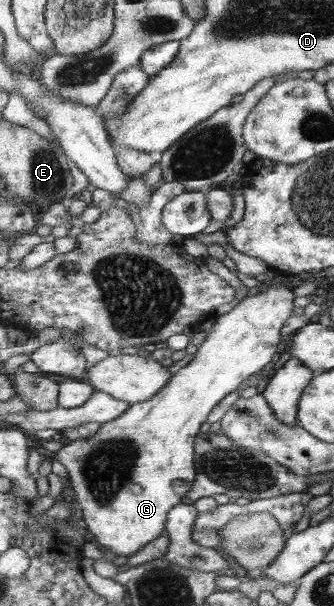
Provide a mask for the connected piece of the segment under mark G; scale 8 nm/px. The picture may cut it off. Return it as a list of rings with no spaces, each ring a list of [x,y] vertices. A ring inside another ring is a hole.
[[[284,280],[273,281],[266,283],[264,290],[259,294],[249,296],[239,301],[231,311],[214,316],[212,318],[211,327],[207,332],[207,337],[201,345],[198,345],[195,357],[184,368],[181,368],[173,375],[169,384],[163,388],[157,396],[154,396],[150,401],[133,404],[121,417],[103,424],[101,430],[90,439],[77,440],[73,443],[69,442],[56,452],[55,456],[57,460],[67,469],[71,479],[72,490],[75,492],[75,501],[79,503],[79,507],[82,510],[83,525],[94,535],[100,547],[106,547],[108,551],[114,555],[128,559],[137,552],[142,551],[146,545],[151,544],[152,541],[159,539],[159,537],[165,534],[168,515],[170,515],[171,510],[183,503],[187,494],[191,491],[191,488],[194,487],[196,476],[198,475],[198,468],[195,461],[196,439],[200,435],[203,423],[209,420],[211,412],[219,406],[219,403],[223,401],[227,395],[231,395],[236,389],[241,388],[243,381],[246,381],[251,375],[255,375],[259,372],[265,373],[275,361],[277,351],[279,351],[279,343],[285,339],[284,336],[281,336],[281,329],[287,325],[287,319],[293,315],[293,309],[295,309],[296,306],[293,305],[295,297],[297,297],[296,292],[294,289],[291,289]]]

